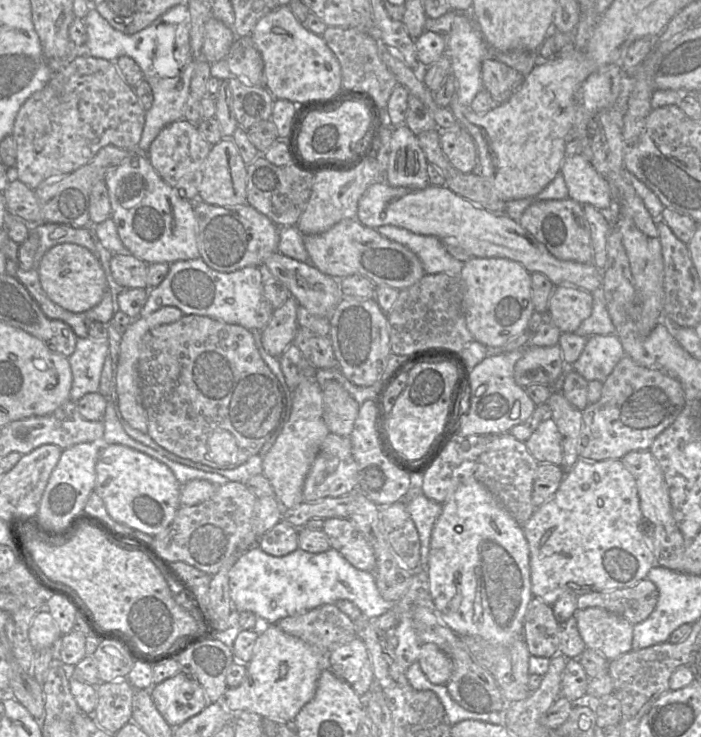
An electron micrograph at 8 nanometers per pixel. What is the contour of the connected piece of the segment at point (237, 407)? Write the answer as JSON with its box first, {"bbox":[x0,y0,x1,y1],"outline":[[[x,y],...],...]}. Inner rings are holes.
{"bbox":[138,315,292,470],"outline":[[[183,315],[178,321],[162,324],[150,329],[142,338],[140,343],[140,356],[138,362],[140,388],[142,393],[142,404],[147,413],[148,431],[147,434],[161,447],[181,458],[189,459],[209,467],[229,470],[244,464],[250,457],[257,455],[266,441],[273,434],[280,434],[284,424],[289,420],[292,409],[292,392],[287,385],[281,385],[278,378],[262,359],[256,346],[254,332],[238,324],[228,324],[208,316]],[[217,429],[230,432],[236,439],[237,455],[235,460],[228,464],[218,464],[210,459],[208,454],[208,438]]]}

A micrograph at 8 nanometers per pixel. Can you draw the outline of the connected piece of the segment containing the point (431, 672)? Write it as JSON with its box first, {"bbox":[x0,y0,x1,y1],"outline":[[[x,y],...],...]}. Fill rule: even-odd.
{"bbox":[418,643,452,684],"outline":[[[421,643],[418,662],[431,683],[447,684],[452,673],[452,662],[438,646],[433,643]]]}

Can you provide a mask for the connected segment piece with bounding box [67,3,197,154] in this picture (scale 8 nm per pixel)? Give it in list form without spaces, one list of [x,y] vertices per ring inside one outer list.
[[[186,3],[176,5],[159,16],[148,27],[135,34],[124,34],[116,30],[94,7],[91,7],[85,18],[81,20],[86,26],[87,40],[81,46],[72,46],[71,55],[67,58],[69,61],[79,56],[87,56],[115,62],[121,56],[128,56],[139,65],[144,79],[151,86],[154,100],[151,108],[146,112],[145,124],[138,144],[138,151],[147,154],[151,143],[164,127],[184,119],[185,106],[190,95],[190,83],[197,63],[192,56],[190,46],[191,15],[189,8]]]

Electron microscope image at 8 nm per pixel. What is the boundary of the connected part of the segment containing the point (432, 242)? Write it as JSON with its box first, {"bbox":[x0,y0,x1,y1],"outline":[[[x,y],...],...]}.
{"bbox":[376,226,464,275],"outline":[[[381,226],[376,230],[382,236],[414,253],[421,261],[425,274],[460,275],[464,263],[447,252],[441,239],[435,236],[418,235],[396,226]]]}

